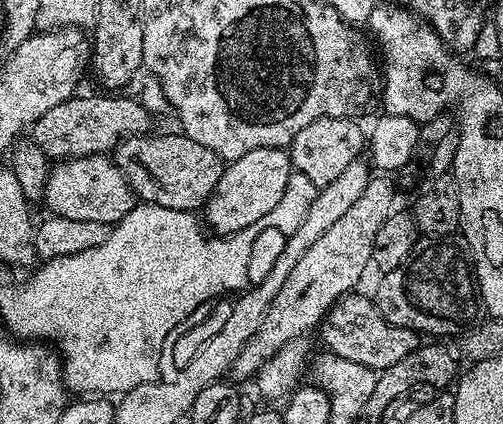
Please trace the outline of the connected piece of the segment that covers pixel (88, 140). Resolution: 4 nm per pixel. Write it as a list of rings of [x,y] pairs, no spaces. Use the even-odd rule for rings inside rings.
[[[90,94],[87,98],[81,98],[81,96],[75,96],[73,98],[69,98],[67,102],[64,104],[56,104],[56,108],[48,108],[48,112],[44,112],[40,115],[37,122],[34,123],[32,127],[32,141],[34,144],[38,145],[39,148],[43,150],[46,154],[47,159],[50,160],[65,160],[69,157],[78,158],[80,155],[88,155],[88,154],[106,154],[107,152],[113,151],[114,147],[118,145],[119,142],[124,138],[130,137],[132,134],[144,134],[147,133],[151,129],[150,126],[150,114],[145,110],[144,107],[141,106],[140,103],[137,102],[134,98],[114,98],[118,96],[106,96],[110,98],[101,98],[98,94]]]

